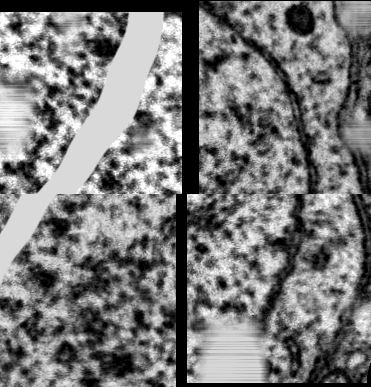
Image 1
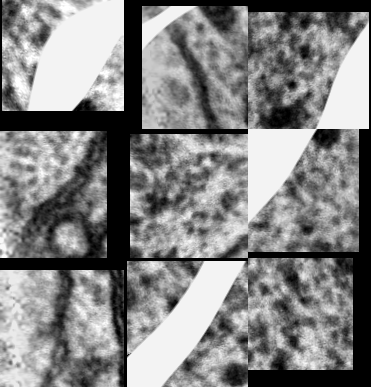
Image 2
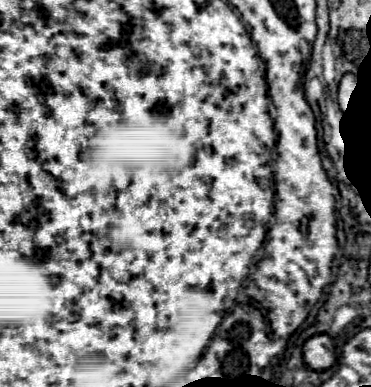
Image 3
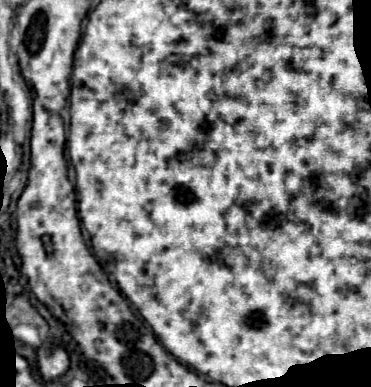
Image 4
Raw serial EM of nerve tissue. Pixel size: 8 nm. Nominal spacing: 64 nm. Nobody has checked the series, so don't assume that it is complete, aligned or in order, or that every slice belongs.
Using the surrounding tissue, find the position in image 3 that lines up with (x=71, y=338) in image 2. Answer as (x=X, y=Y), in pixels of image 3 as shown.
(x=283, y=187)

